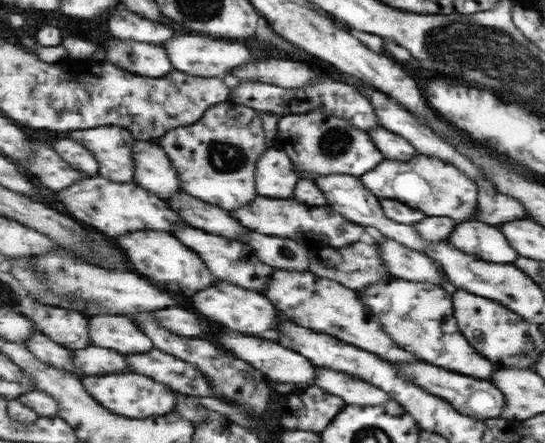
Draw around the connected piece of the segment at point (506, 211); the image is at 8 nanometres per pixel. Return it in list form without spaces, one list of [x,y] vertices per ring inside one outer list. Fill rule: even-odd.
[[[482,185],[476,219],[498,225],[498,223],[508,223],[508,221],[526,219],[526,217],[528,217],[528,213],[526,213],[524,205],[518,203],[514,197],[508,197],[504,193],[496,191],[494,185],[488,189],[486,189],[486,185]]]

